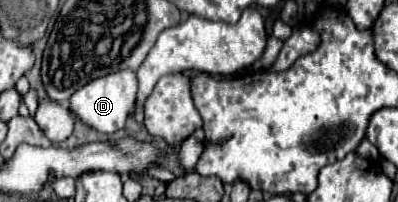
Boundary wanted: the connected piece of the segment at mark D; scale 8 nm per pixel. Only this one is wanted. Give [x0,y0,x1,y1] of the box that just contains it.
[68,68,136,134]

